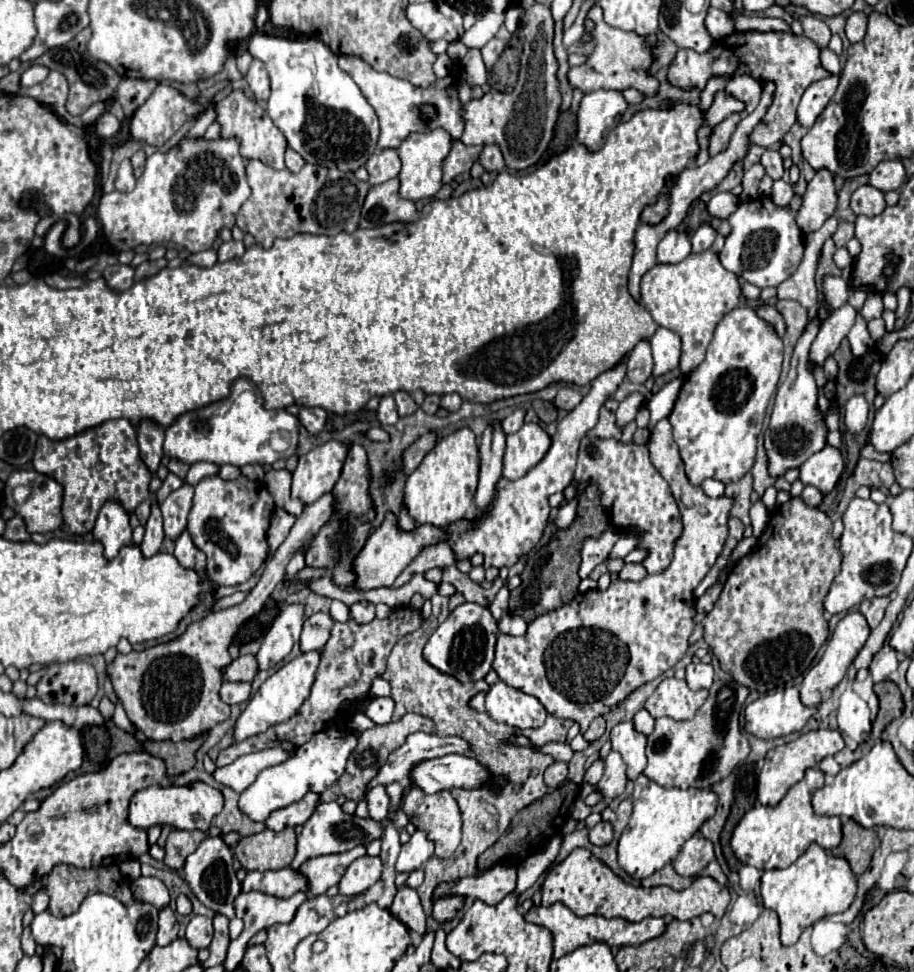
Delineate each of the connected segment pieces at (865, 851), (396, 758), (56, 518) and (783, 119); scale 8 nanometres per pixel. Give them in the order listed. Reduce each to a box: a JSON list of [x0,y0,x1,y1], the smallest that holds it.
[[836,820,876,874],[368,732,472,790],[4,470,64,532],[668,32,826,146]]

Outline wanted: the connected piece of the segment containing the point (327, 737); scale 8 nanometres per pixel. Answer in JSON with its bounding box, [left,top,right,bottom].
[240,726,356,822]

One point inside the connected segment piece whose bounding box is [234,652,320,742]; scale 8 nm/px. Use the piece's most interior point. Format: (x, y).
(279, 697)

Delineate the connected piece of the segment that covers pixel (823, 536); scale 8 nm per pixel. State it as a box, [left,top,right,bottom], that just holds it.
[702,496,842,692]

